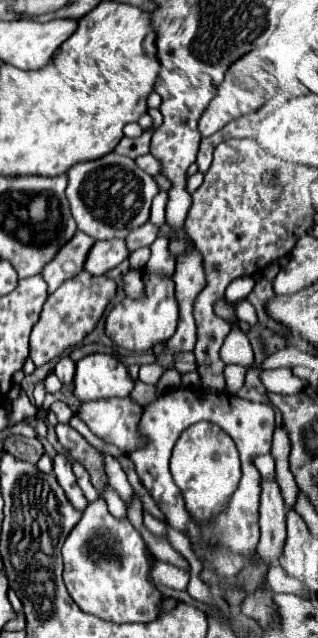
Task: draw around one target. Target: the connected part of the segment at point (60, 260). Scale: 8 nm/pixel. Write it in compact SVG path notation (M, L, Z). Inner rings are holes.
M76 231L76 235L58 251L54 261L50 261L42 271L42 277L48 283L48 293L54 293L66 279L84 269L84 261L94 243L96 241L90 235Z

